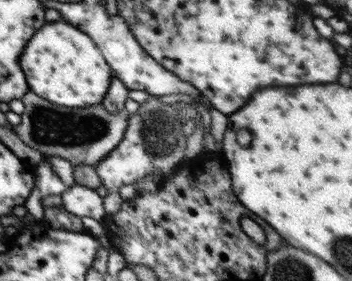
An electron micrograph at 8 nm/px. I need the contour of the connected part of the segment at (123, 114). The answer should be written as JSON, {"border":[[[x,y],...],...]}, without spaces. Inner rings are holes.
{"border":[[[26,92],[22,98],[24,103],[24,113],[21,114],[22,121],[16,126],[16,134],[18,138],[24,142],[26,146],[38,150],[44,156],[60,156],[70,161],[73,166],[93,166],[102,158],[106,157],[116,145],[120,144],[126,128],[128,128],[128,112],[125,109],[110,113],[103,104],[94,104],[78,108],[70,108],[66,106],[59,106],[44,100],[37,96],[34,92]]]}

